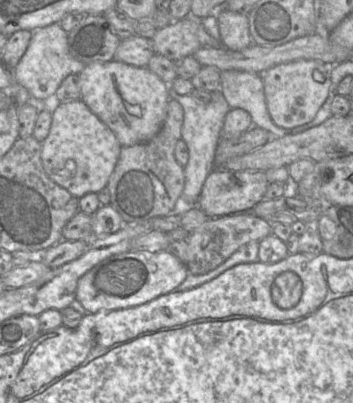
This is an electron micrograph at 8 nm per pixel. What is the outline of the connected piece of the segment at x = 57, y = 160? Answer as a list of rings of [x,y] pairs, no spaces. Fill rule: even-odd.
[[[81,99],[55,102],[50,104],[50,109],[52,123],[49,134],[41,146],[41,160],[46,174],[52,181],[78,199],[87,193],[98,194],[108,184],[122,146],[113,131]]]

